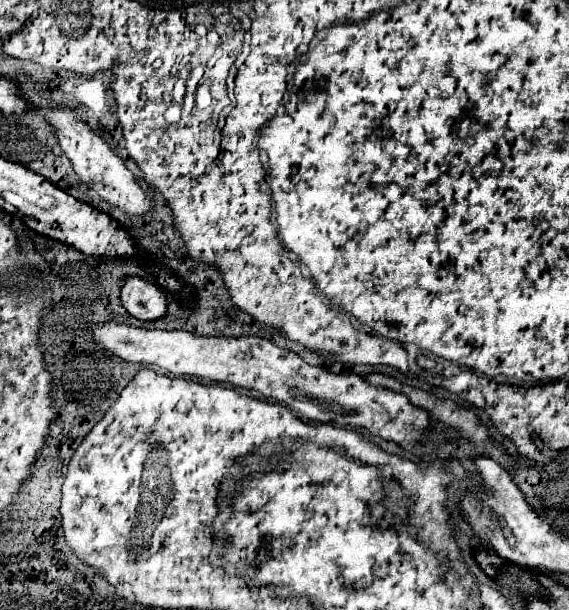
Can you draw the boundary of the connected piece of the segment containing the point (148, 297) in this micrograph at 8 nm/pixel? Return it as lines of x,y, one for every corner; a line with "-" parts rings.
130,276
122,286
122,306
138,320
154,322
166,316
166,294
152,282

